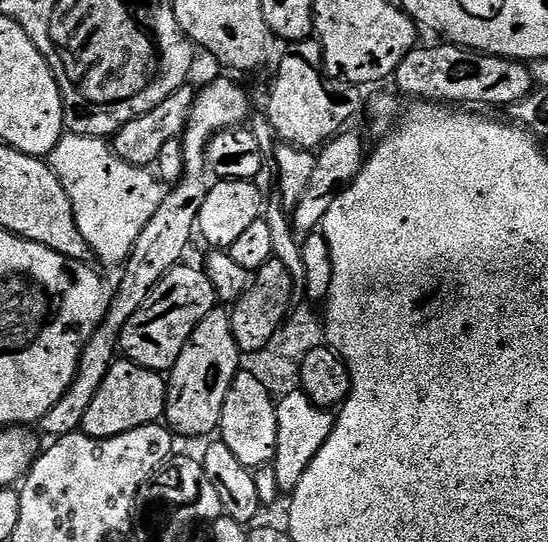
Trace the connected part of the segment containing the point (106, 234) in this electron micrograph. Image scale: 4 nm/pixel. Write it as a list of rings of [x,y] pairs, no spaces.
[[[65,134],[50,156],[50,166],[73,207],[78,233],[82,233],[95,258],[124,265],[132,255],[142,229],[158,213],[166,194],[165,184],[151,170],[122,161],[103,139]]]

